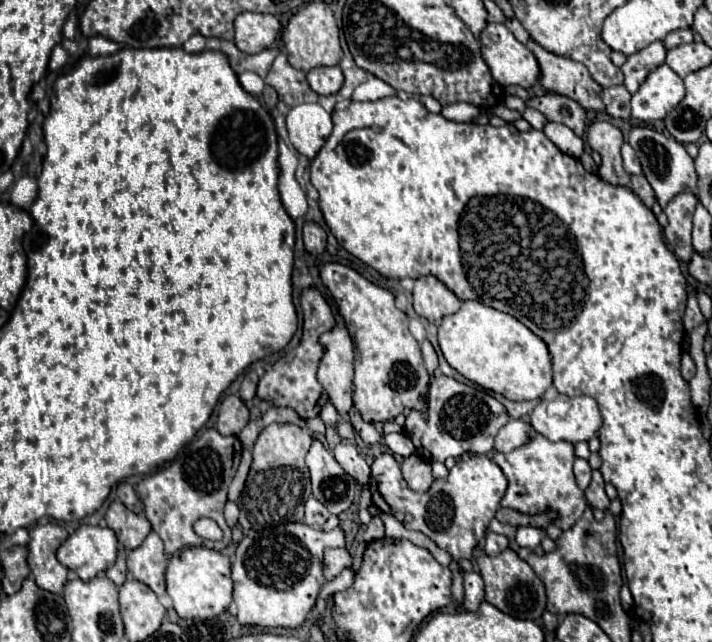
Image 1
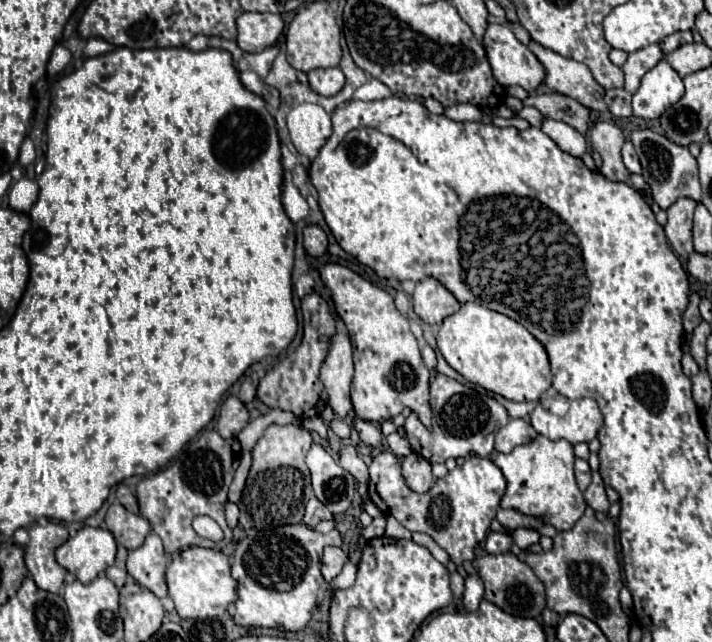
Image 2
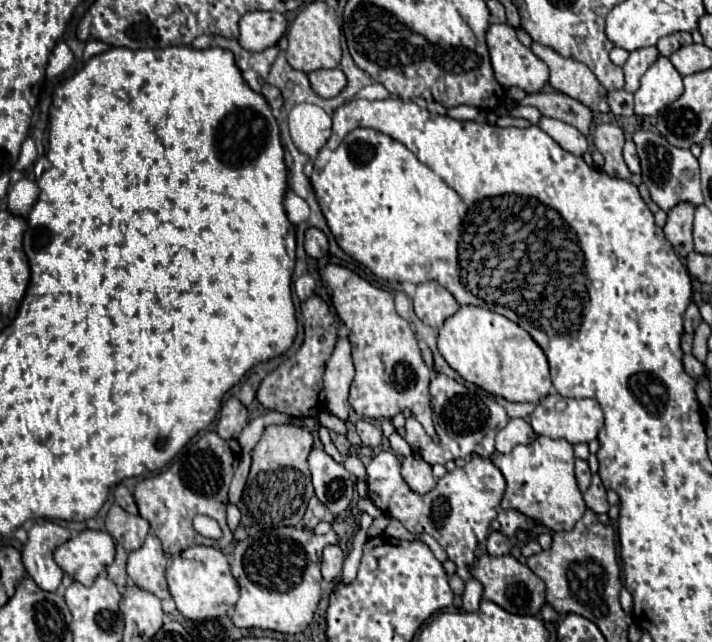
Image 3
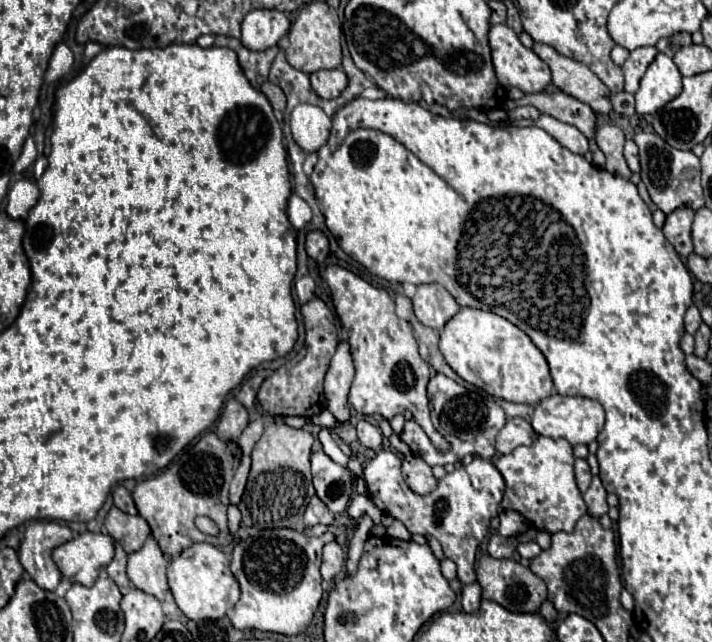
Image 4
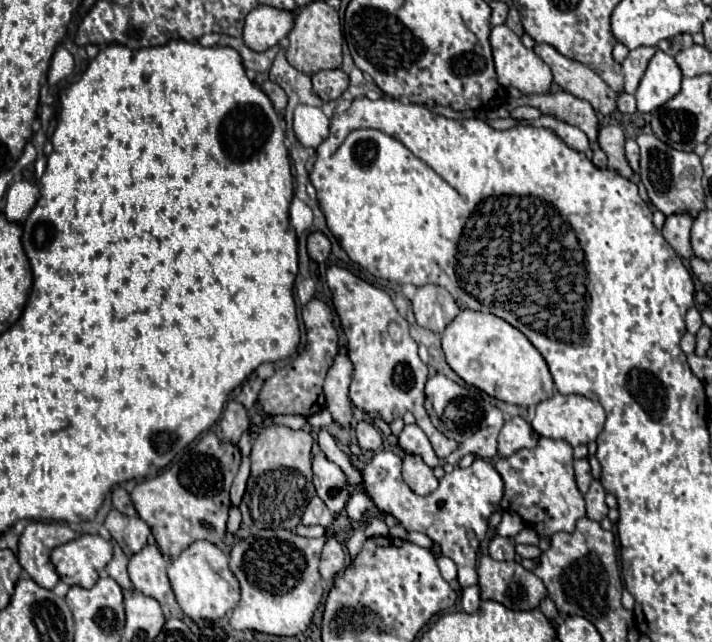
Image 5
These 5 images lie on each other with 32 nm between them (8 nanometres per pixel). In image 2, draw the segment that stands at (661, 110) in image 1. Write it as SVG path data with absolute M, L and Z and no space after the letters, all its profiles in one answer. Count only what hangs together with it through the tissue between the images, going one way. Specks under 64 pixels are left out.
M658 62L644 78L632 98L632 116L652 120L660 118L684 94L684 84L678 72L666 62Z

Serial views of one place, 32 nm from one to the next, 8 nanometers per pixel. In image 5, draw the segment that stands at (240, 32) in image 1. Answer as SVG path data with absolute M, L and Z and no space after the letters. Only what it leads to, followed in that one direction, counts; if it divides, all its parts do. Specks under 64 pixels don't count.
M258 6L244 20L242 40L248 48L262 52L276 46L294 26L290 12L278 10L274 6Z

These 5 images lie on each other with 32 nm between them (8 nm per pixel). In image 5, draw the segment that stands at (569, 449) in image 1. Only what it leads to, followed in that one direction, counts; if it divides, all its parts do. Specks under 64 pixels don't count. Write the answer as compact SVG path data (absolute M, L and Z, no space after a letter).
M540 438L534 448L522 448L506 458L494 458L494 468L504 480L502 508L506 512L520 514L540 536L552 536L556 532L570 532L576 520L586 516L584 498L574 480L574 456L572 446L566 440Z

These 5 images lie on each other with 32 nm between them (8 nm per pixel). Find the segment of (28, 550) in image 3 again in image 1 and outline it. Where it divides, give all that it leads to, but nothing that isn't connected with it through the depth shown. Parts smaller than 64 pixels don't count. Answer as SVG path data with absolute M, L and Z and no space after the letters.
M44 522L36 528L30 528L30 554L28 564L34 574L34 582L50 592L62 592L64 582L68 580L68 568L62 566L56 558L56 550L68 538L64 526L56 522Z

